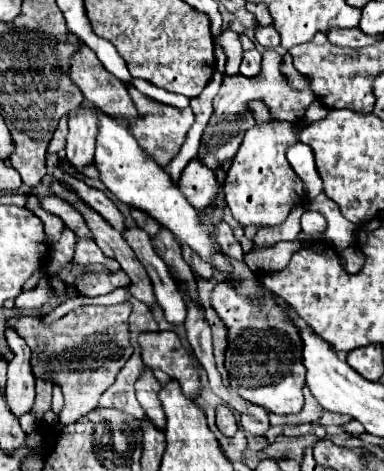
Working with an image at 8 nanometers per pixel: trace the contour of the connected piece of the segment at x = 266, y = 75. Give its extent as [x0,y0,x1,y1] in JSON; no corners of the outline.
[198,49,316,171]

